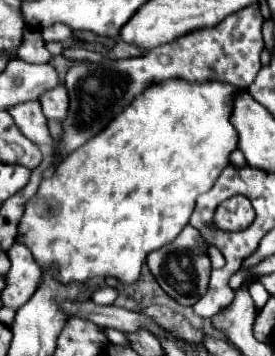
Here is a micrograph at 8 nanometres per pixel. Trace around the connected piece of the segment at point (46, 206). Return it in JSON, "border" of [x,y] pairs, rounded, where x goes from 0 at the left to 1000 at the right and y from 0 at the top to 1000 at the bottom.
{"border":[[[607,222],[607,228],[578,228],[578,233],[556,233],[549,244],[535,244],[498,278],[484,278],[484,289],[469,301],[455,301],[411,340],[396,340],[396,351],[375,368],[360,368],[338,390],[324,390],[324,402],[273,419],[265,435],[244,435],[215,458],[200,492],[178,508],[156,508],[142,520],[127,559],[105,559],[105,570],[91,576],[91,598],[69,626],[62,671],[84,677],[120,705],[120,722],[135,728],[135,739],[149,739],[156,756],[171,744],[215,744],[207,778],[222,795],[316,789],[331,778],[425,778],[425,784],[440,784],[440,795],[491,795],[505,784],[513,744],[520,744],[535,711],[564,705],[571,694],[593,694],[600,683],[629,677],[658,654],[658,643],[687,626],[716,553],[731,542],[753,542],[775,525],[775,514],[796,503],[811,475],[840,458],[833,435],[862,419],[862,402],[869,402],[862,368],[833,340],[840,317],[847,317],[847,284],[862,272],[862,256],[884,256],[884,250],[855,244],[840,233],[811,233],[811,228],[680,233],[673,222]]]}

